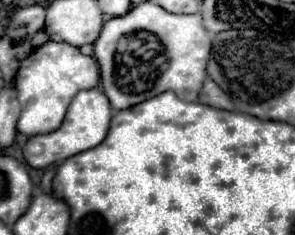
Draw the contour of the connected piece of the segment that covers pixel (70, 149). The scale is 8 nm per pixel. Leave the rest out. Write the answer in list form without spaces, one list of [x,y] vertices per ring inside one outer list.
[[[94,88],[92,90],[80,90],[74,96],[74,100],[70,102],[66,118],[64,118],[64,122],[58,130],[48,132],[48,134],[36,134],[36,136],[28,138],[28,142],[23,148],[25,160],[33,168],[46,168],[54,162],[66,160],[68,156],[90,150],[106,138],[110,118],[112,118],[112,108],[110,108],[108,98],[104,96],[104,92],[94,90]]]

